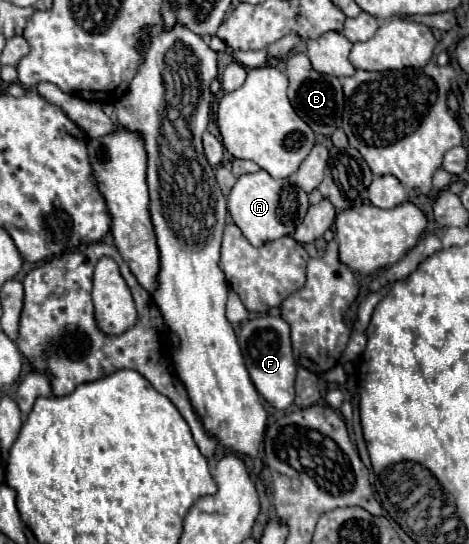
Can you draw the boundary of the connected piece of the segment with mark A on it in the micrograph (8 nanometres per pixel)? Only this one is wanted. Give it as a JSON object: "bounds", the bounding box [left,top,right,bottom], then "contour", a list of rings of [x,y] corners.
{"bounds":[228,171,296,247],"contour":[[[258,171],[252,175],[242,175],[234,183],[230,195],[228,195],[228,211],[234,219],[234,223],[240,227],[244,237],[260,247],[266,241],[280,239],[284,235],[292,235],[296,229],[296,187],[288,179],[272,179],[266,171]]]}

